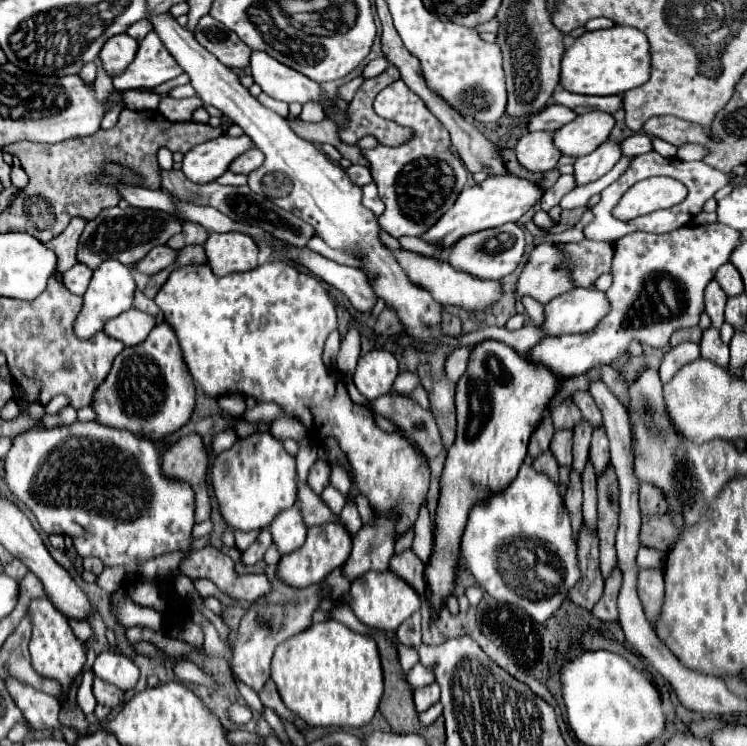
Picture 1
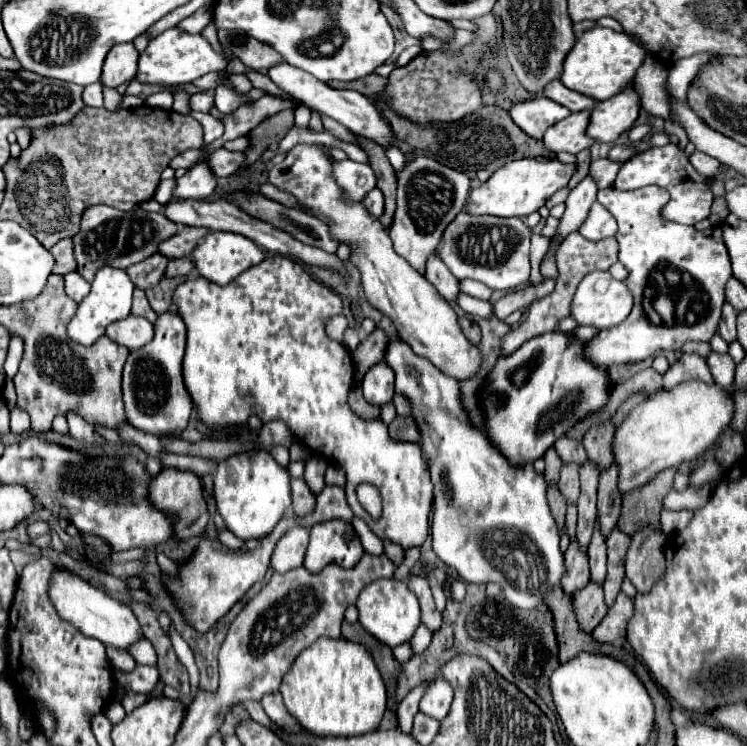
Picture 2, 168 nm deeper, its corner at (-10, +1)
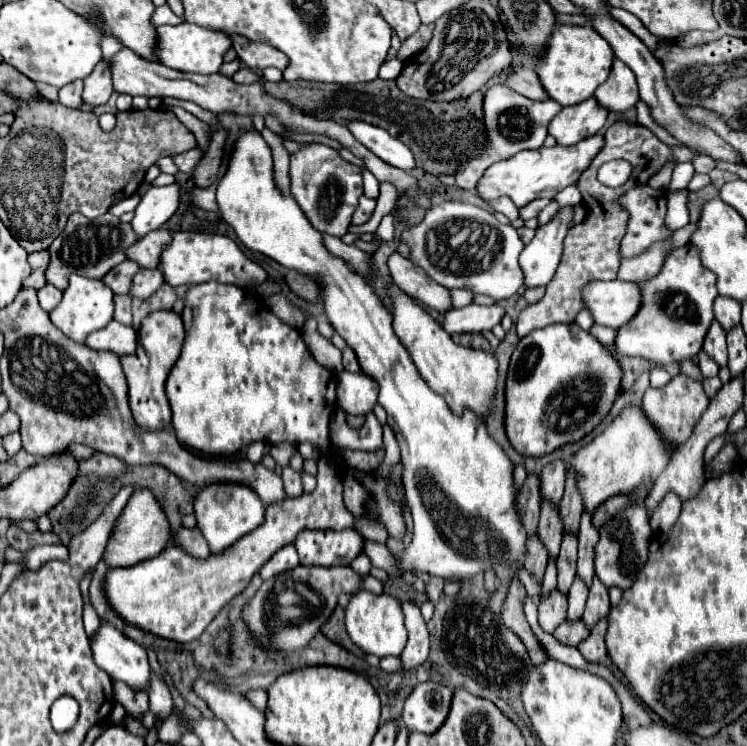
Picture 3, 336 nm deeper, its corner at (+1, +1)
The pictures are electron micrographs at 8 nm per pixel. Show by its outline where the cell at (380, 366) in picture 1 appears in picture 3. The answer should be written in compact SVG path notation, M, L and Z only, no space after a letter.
M340 372L338 374L338 386L336 386L336 400L338 406L346 414L354 416L366 416L372 412L378 398L378 382L372 380L366 374L352 374L352 372Z

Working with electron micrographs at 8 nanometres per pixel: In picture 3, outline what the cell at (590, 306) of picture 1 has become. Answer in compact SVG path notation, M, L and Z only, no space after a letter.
M590 282L584 286L584 302L596 324L620 328L640 310L640 288L632 282Z

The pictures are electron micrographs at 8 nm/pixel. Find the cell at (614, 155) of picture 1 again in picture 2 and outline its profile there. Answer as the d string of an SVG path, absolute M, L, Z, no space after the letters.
M585 176L569 194L567 198L567 210L561 218L561 226L557 230L557 236L563 240L567 234L571 234L573 230L579 230L579 226L583 224L583 220L587 218L587 212L591 208L591 204L597 200L597 184L593 180L593 176Z

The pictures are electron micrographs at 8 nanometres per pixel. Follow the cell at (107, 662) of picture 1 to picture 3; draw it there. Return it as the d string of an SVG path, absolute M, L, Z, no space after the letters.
M114 682L114 698L126 710L126 716L140 720L148 712L148 694L134 692L124 682Z

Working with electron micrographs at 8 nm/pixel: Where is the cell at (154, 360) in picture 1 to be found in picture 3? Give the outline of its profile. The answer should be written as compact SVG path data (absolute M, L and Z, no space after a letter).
M170 310L148 314L148 318L144 318L144 322L138 330L138 338L140 338L140 352L120 358L126 380L128 380L132 416L140 428L164 430L172 422L170 404L164 394L164 382L166 382L174 362L178 360L182 342L184 342L184 324L182 324L180 314L170 312Z

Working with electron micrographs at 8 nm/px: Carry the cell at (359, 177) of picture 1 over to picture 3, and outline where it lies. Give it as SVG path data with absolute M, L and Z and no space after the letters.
M312 142L290 154L290 192L320 234L342 238L348 232L358 198L362 196L362 170L346 162L334 148Z

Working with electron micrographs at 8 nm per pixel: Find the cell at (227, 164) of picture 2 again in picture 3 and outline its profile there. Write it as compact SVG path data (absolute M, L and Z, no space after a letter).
M190 150L190 152L186 152L186 154L178 154L178 156L174 156L174 164L176 164L176 168L180 170L180 172L184 172L184 174L190 174L192 170L194 170L194 166L202 160L202 152L200 150Z

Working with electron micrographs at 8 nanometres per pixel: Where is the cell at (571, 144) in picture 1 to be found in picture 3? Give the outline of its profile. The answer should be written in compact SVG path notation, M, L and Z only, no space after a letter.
M614 58L608 80L598 86L594 96L600 100L602 106L608 106L608 110L630 110L638 102L638 84L634 72L628 66L624 66L624 62Z

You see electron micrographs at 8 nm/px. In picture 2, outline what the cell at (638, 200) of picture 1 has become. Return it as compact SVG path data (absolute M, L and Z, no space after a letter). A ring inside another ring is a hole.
M611 186L599 190L597 200L619 224L615 236L619 242L619 262L629 272L625 284L635 304L619 326L601 330L585 342L583 358L597 368L609 370L615 364L645 360L657 350L681 350L687 340L709 342L717 332L721 306L725 302L725 284L731 278L731 258L723 246L721 226L699 232L693 226L665 222L659 218L659 208L669 202L669 194L661 186L643 186L631 192ZM661 298L667 306L661 304L659 314L653 308L653 300Z

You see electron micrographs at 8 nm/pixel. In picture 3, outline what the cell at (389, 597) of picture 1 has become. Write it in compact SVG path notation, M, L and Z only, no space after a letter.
M358 592L352 596L350 604L346 606L344 626L350 640L362 648L366 654L374 654L378 658L386 656L400 656L406 646L406 628L404 628L404 614L400 602L386 594L372 594L372 592Z

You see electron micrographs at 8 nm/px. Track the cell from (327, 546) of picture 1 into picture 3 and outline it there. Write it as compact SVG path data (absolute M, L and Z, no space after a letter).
M304 530L294 542L304 566L350 566L364 546L364 536L356 530Z

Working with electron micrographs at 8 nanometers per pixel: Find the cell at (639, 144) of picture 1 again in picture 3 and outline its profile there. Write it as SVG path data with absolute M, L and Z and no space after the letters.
M572 184L572 186L564 188L564 190L560 190L552 200L554 200L554 202L558 202L558 206L560 206L560 208L562 208L562 206L576 206L576 204L580 204L580 202L582 202L582 200L580 200L580 192L578 192L576 184Z

